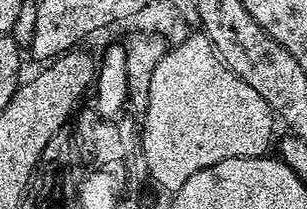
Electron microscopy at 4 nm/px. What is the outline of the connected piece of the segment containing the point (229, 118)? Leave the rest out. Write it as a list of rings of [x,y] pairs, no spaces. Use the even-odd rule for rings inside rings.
[[[203,32],[189,33],[187,40],[164,53],[154,68],[154,76],[150,76],[150,108],[146,108],[142,119],[144,166],[162,189],[175,192],[194,172],[202,172],[202,168],[210,168],[227,158],[265,157],[272,142],[272,122],[274,115],[266,100],[246,80],[230,72],[216,54],[212,41]]]

